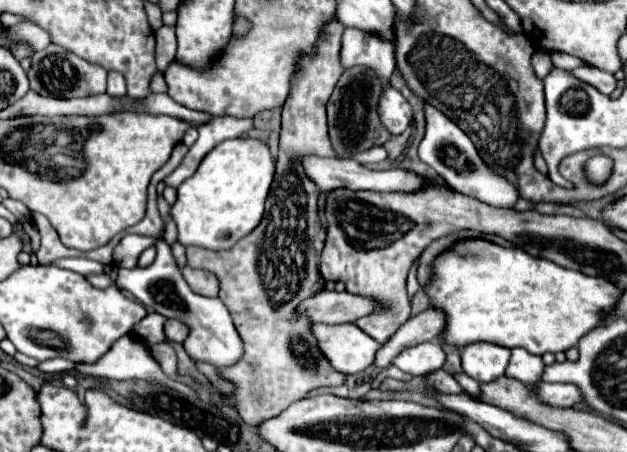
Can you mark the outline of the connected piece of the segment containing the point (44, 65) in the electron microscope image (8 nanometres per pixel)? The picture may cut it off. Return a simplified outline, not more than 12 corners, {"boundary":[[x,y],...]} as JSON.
{"boundary":[[56,45],[32,55],[30,89],[72,99],[106,91],[106,71]]}

